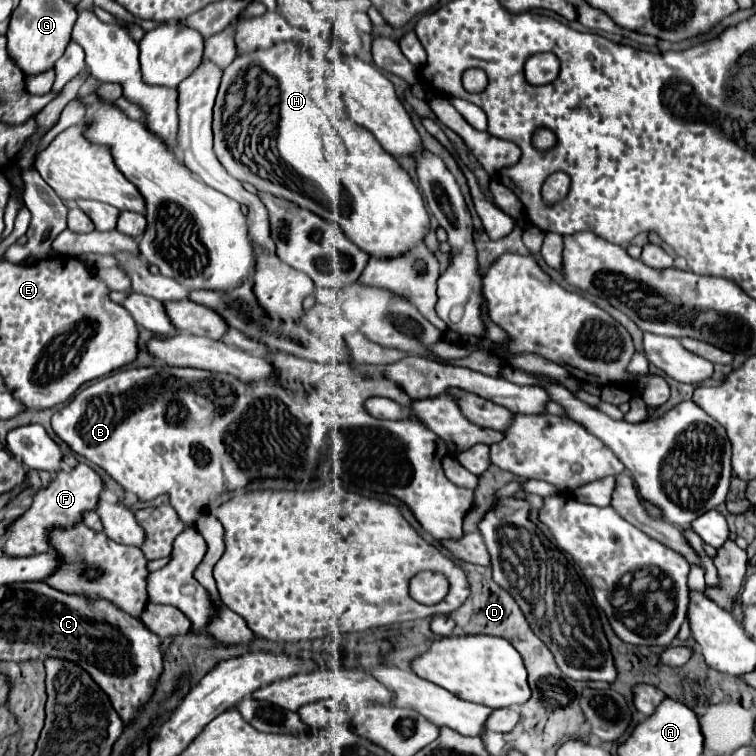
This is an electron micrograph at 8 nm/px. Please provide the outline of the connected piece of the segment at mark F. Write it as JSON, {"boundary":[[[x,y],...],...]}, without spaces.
{"boundary":[[[78,463],[70,473],[58,471],[56,479],[52,479],[46,489],[40,489],[32,497],[30,507],[10,523],[8,533],[6,533],[6,543],[2,545],[2,553],[10,557],[30,557],[30,555],[50,551],[46,529],[52,525],[68,527],[68,525],[78,523],[84,511],[96,509],[100,491],[102,491],[102,481],[86,463]]]}

